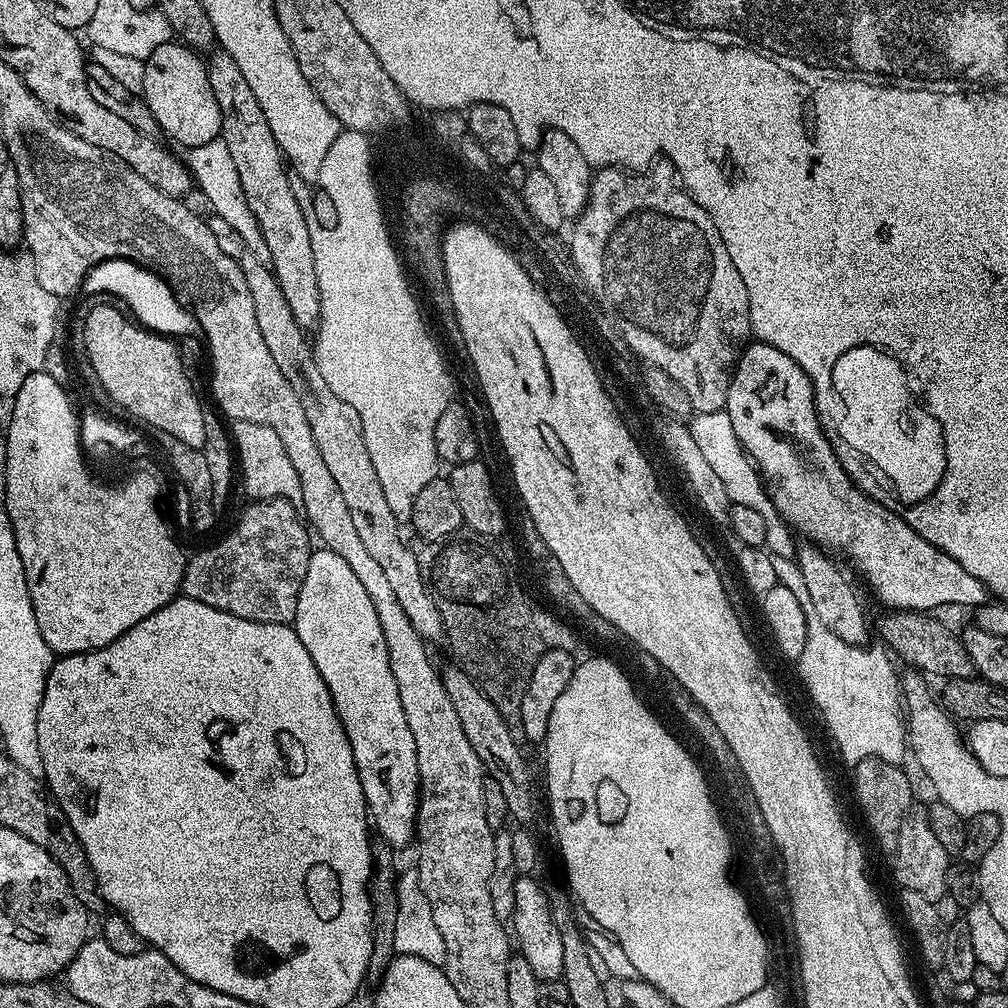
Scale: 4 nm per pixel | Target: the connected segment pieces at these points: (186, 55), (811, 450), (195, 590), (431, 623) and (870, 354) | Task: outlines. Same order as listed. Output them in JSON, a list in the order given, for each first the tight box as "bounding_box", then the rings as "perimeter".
[{"bounding_box":[144,42,222,150],"perimeter":[[[169,42],[158,46],[158,50],[148,56],[144,69],[144,101],[146,106],[150,106],[150,114],[154,114],[160,132],[168,135],[167,139],[173,145],[181,144],[181,149],[187,150],[219,137],[222,114],[218,110],[218,98],[214,98],[214,90],[210,86],[208,65],[201,53],[187,44]]]},{"bounding_box":[726,342,990,614],"perimeter":[[[752,342],[745,347],[744,351],[740,353],[740,361],[736,364],[736,369],[732,371],[732,381],[728,387],[726,411],[730,416],[731,425],[734,426],[734,433],[737,435],[738,442],[741,443],[747,453],[747,457],[754,465],[755,471],[759,473],[764,488],[769,498],[773,500],[773,504],[782,520],[785,521],[790,529],[795,530],[797,533],[800,531],[807,543],[814,544],[821,550],[827,550],[837,557],[845,556],[860,571],[861,578],[872,587],[873,594],[885,604],[883,606],[885,609],[932,614],[937,611],[935,608],[944,608],[947,604],[965,604],[966,607],[975,609],[979,605],[989,603],[990,593],[988,587],[982,582],[978,582],[978,578],[974,578],[974,574],[969,574],[964,567],[958,566],[958,562],[954,558],[950,558],[950,554],[930,546],[930,542],[926,542],[926,538],[922,538],[922,534],[918,534],[915,529],[908,525],[907,519],[901,513],[899,516],[898,513],[891,512],[886,505],[879,504],[876,500],[871,500],[848,477],[847,470],[840,465],[840,460],[836,457],[836,452],[832,449],[831,442],[828,441],[829,433],[820,424],[820,416],[816,412],[814,390],[812,389],[810,378],[802,370],[802,366],[798,366],[798,362],[794,362],[794,358],[790,358],[783,349],[775,348],[771,342]]]},{"bounding_box":[183,500,314,624],"perimeter":[[[257,500],[249,505],[237,518],[232,533],[225,540],[218,541],[213,548],[204,548],[201,552],[196,552],[193,556],[191,553],[187,557],[184,565],[183,595],[198,602],[206,602],[206,606],[214,606],[214,610],[226,610],[238,618],[271,624],[292,624],[298,610],[302,578],[306,578],[306,566],[314,551],[309,525],[302,519],[297,505],[288,500]]]},{"bounding_box":[207,214,444,642],"perimeter":[[[212,214],[207,217],[214,238],[218,238],[218,246],[222,254],[230,254],[234,262],[242,270],[242,278],[246,278],[246,286],[250,290],[250,299],[254,302],[254,315],[258,317],[258,330],[270,349],[274,362],[278,362],[278,370],[286,374],[292,383],[292,389],[300,396],[302,406],[306,410],[306,422],[310,422],[310,430],[314,430],[314,442],[318,442],[318,450],[338,485],[342,490],[342,498],[350,510],[350,518],[354,521],[361,541],[366,550],[378,561],[402,610],[406,610],[406,618],[426,642],[441,639],[444,636],[442,614],[438,610],[436,600],[424,582],[420,572],[418,559],[413,549],[400,537],[401,521],[396,519],[394,510],[386,503],[386,494],[382,494],[382,482],[378,482],[378,473],[374,470],[374,462],[370,462],[370,450],[366,450],[366,438],[362,434],[362,418],[358,418],[358,410],[350,406],[350,402],[342,402],[338,394],[326,386],[326,378],[316,365],[313,345],[306,337],[305,329],[294,322],[294,314],[286,303],[286,294],[282,294],[282,286],[278,286],[278,278],[271,267],[233,230],[226,218]]]},{"bounding_box":[834,343,946,505],"perimeter":[[[868,343],[854,346],[854,350],[846,350],[846,354],[834,362],[834,390],[840,396],[842,409],[838,425],[841,438],[892,483],[893,490],[900,495],[901,505],[931,500],[946,470],[944,431],[931,411],[913,396],[904,377],[904,367],[880,348],[871,348]]]}]

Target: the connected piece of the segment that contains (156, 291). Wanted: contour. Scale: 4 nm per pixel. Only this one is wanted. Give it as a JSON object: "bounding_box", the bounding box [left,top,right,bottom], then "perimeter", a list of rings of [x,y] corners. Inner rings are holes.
{"bounding_box":[81,260,203,338],"perimeter":[[[106,260],[88,272],[81,284],[81,291],[87,294],[108,293],[117,301],[122,300],[129,308],[129,313],[149,331],[169,338],[201,337],[203,332],[197,318],[185,305],[178,302],[176,295],[156,273],[146,271],[129,260]]]}

